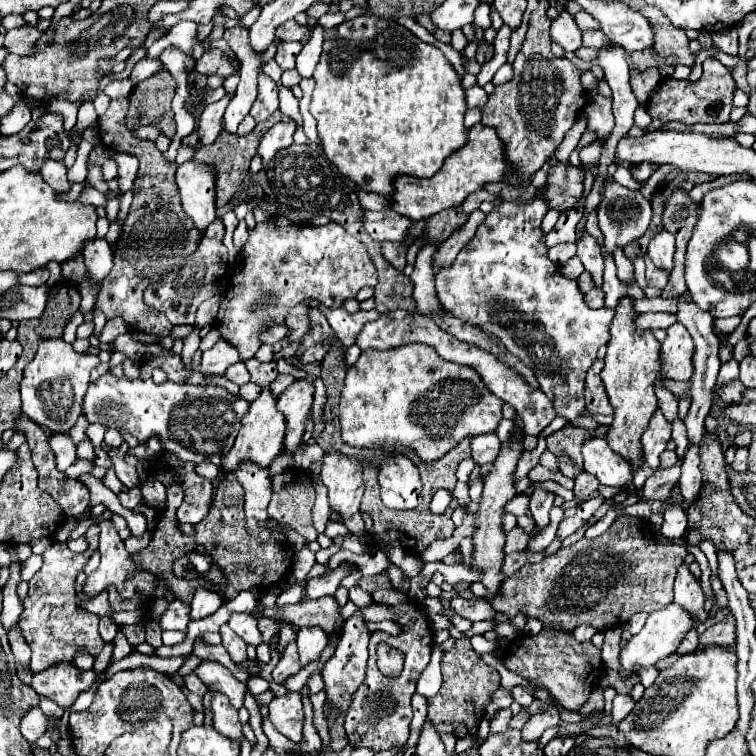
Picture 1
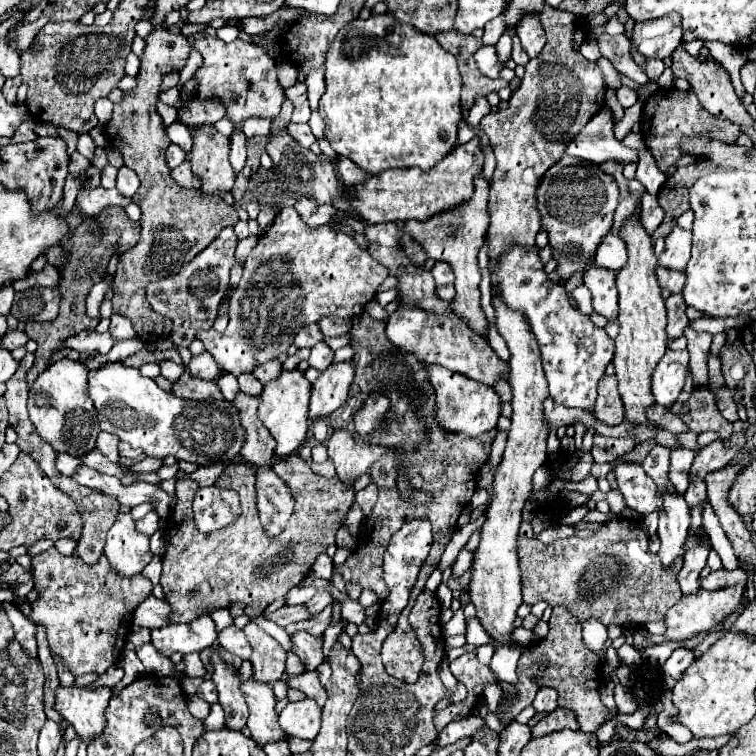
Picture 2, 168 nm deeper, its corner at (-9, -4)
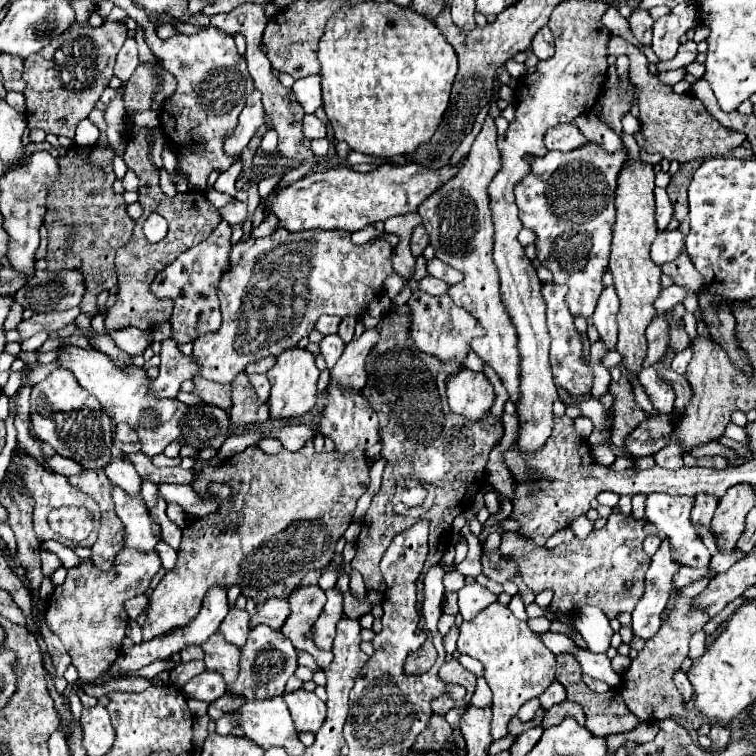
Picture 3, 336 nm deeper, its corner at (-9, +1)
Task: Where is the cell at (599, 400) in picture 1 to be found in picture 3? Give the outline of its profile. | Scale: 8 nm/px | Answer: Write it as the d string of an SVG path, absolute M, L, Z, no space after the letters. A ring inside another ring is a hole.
M621 377L619 381L611 381L609 393L615 397L613 403L613 425L611 425L611 441L623 449L625 437L643 421L647 415L637 407L635 397L633 397L633 387L627 381L627 377Z

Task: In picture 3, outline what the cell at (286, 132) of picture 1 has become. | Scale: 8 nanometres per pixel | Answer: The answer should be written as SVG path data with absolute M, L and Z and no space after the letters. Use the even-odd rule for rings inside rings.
M305 115L303 117L303 133L305 133L305 137L309 141L313 141L313 139L325 137L327 135L327 129L325 129L325 125L315 115Z

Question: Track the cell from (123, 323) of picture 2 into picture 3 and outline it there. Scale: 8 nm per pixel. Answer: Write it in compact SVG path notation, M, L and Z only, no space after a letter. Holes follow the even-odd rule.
M135 327L111 331L109 335L115 344L129 355L142 355L153 341L150 331L142 331Z

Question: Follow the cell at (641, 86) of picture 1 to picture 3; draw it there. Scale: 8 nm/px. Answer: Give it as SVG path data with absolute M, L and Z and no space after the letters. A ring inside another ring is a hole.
M635 9L629 17L629 25L631 25L631 31L637 37L637 41L643 43L645 47L649 47L649 29L653 25L653 19L649 17L649 13L645 9Z

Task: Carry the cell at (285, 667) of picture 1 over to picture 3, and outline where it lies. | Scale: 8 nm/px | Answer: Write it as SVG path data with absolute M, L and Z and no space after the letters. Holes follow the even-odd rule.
M327 589L327 603L323 607L323 613L311 627L311 639L317 649L329 651L335 639L335 627L343 613L343 595L337 589Z

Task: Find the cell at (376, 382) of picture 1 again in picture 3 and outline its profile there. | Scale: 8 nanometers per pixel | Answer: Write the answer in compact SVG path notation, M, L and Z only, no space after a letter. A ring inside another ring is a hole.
M459 369L457 373L451 373L445 385L451 411L471 421L481 421L495 401L495 391L489 379L471 369Z

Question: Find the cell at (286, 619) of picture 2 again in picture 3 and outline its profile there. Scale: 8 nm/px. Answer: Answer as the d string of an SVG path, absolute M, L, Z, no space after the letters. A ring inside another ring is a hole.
M265 601L265 605L259 605L257 613L251 617L251 627L265 623L271 629L281 629L289 613L289 601Z

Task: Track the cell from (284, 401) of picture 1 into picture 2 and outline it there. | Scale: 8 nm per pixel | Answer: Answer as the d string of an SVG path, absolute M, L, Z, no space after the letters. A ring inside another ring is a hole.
M353 360L331 364L313 384L309 418L321 418L343 406L349 398L349 386L353 382Z

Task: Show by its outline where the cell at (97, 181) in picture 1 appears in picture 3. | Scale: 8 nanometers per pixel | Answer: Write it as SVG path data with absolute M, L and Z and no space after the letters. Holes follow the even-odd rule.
M85 119L85 121L81 121L81 123L77 125L77 133L75 133L73 139L75 145L91 146L94 145L98 139L99 129L97 129L89 119Z

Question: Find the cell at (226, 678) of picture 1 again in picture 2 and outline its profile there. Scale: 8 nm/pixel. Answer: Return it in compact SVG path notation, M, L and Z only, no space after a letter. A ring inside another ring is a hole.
M247 680L241 684L245 700L249 704L249 730L251 738L263 746L269 742L281 742L287 738L285 730L279 726L279 714L275 712L277 698L271 686L263 686L261 682Z

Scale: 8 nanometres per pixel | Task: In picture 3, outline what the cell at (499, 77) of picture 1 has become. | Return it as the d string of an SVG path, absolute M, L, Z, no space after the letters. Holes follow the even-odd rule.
M541 27L533 41L531 41L531 51L539 57L539 59L549 59L553 55L553 35L549 31L549 27Z

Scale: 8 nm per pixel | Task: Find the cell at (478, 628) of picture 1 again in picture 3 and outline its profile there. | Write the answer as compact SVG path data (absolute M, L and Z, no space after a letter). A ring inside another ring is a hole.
M518 594L512 597L512 600L508 607L516 618L520 620L528 619L525 604L523 603L521 597L519 597Z

